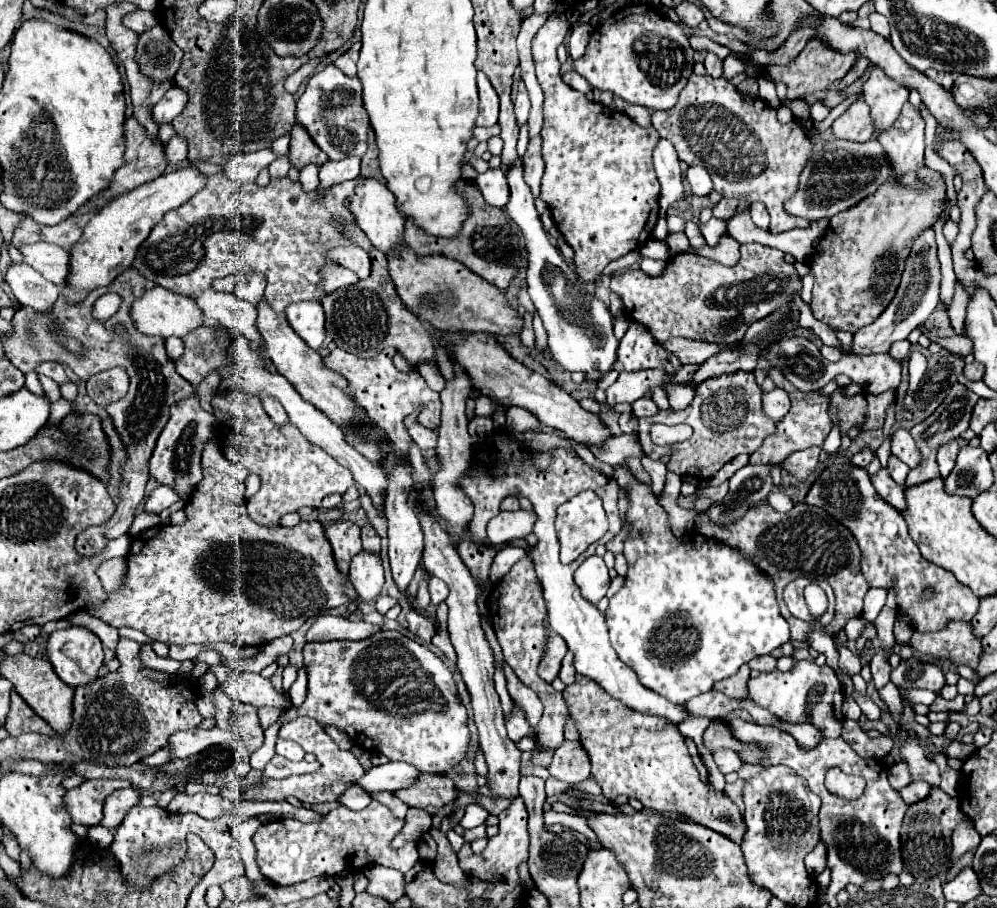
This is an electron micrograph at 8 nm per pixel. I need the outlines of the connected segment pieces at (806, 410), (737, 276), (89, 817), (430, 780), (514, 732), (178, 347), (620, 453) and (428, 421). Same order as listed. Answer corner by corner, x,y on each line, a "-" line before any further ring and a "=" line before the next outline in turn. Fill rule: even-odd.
774,368
770,370
768,374
774,384
782,390
788,392
790,400
792,400
792,408
790,412
784,416
782,422
776,424
776,432
770,434
762,446
750,456
750,464
778,464
782,460
786,460
786,456
790,456
792,452
796,450
804,450
804,448
810,448
810,446
822,446
826,436
830,434
830,418
828,418
828,406
830,406
830,396
828,394
820,394
820,392
800,392
798,388
794,388
790,382
786,382
784,374
=
742,244
740,252
742,252
742,258
732,268
698,254
682,252
682,254
676,254
668,262
662,276
648,276
640,268
630,268
622,274
614,274
610,278
610,290
620,294
628,318
642,324
658,342
664,342
670,336
682,336
688,340
714,342
722,346
738,344
752,322
762,320
764,316
774,312
778,306
792,302
792,294
800,292
802,288
802,282
794,266
784,262
782,250
774,250
762,244
=
86,780
82,786
68,790
66,806
70,810
72,822
84,826
100,824
104,798
110,796
114,790
130,786
132,782
126,780
=
422,774
414,786
398,790
394,794
402,798
408,806
422,808
432,816
436,816
442,806
458,798
456,784
440,774
=
514,704
514,710
512,710
510,716
504,718
504,724
506,724
506,730
508,730
510,740
518,742
520,738
526,738
526,736
530,736
530,738
536,740
536,730
534,730
534,726
528,724
526,714
524,714
524,710
520,706
=
168,338
166,340
166,352
172,360
178,360
184,354
184,342
180,338
=
622,434
618,438
610,438
610,442
606,442
606,446
602,446
602,450
594,450
592,446
588,446
588,448
598,462
604,462
604,464
610,464
610,466
626,460
628,456
640,458
644,454
642,446
638,444
638,438
628,436
628,434
=
336,348
328,356
324,356
324,364
326,364
326,368
342,374
348,380
348,396
352,398
352,402
358,404
358,408
366,410
366,414
370,418
374,418
374,422
388,432
392,446
398,452
406,452
406,446
410,444
412,438
404,426
404,418
408,418
416,410
418,402
422,402
422,404
426,404
426,410
416,416
418,424
422,424
428,429
436,429
441,422
442,403
439,393
430,390
426,380
418,372
398,370
392,364
392,356
394,354
390,348
382,350
378,356
368,358
368,360

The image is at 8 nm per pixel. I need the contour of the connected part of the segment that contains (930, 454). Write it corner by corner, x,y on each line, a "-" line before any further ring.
954,384
954,386
950,388
950,394
946,396
946,400
938,406
938,410
936,410
930,418
926,418
924,422
916,424
916,426
910,430
912,438
916,440
918,448
922,450
922,458
924,458
924,460
922,460
922,464
920,464
918,468
914,468
914,470
908,472
908,478
906,478
904,488
918,486
918,484
922,484
922,482
940,478
938,466
936,466
936,452
938,452
940,446
944,446
946,442
950,442
950,440
954,440
954,438
958,438
964,430
968,430
970,416
972,416
970,412
972,412
972,408
974,408
976,402
978,402
978,396
976,396
974,392
970,392
970,390
968,390
966,386
962,386
962,384

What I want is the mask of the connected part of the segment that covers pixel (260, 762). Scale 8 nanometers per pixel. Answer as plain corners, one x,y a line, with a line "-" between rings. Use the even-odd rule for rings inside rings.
274,726
274,728
268,728
266,730
266,740
264,740
264,746
260,750
256,750
256,754
252,754
250,758
250,766
254,770
264,770
264,766
272,760
272,756
276,754
274,746
276,746
276,740
278,740
278,728
280,726

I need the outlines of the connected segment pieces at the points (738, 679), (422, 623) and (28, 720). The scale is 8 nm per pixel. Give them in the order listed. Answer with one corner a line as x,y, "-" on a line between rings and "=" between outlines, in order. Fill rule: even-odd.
744,664
736,676
730,676
726,680
716,682
714,690
726,694
728,698
744,700
748,696
748,678
750,678
750,668
748,668
748,664
=
414,610
406,614
406,622
408,622
408,630
410,630
414,636
418,636
420,640
424,640
424,642
430,642
432,636
436,634
436,632
434,632
434,630
436,630
434,622
432,622
430,618
414,612
=
12,690
12,704
10,714
4,724
8,734
24,734
24,732
38,732
44,736
56,736
56,732
24,702
24,698

